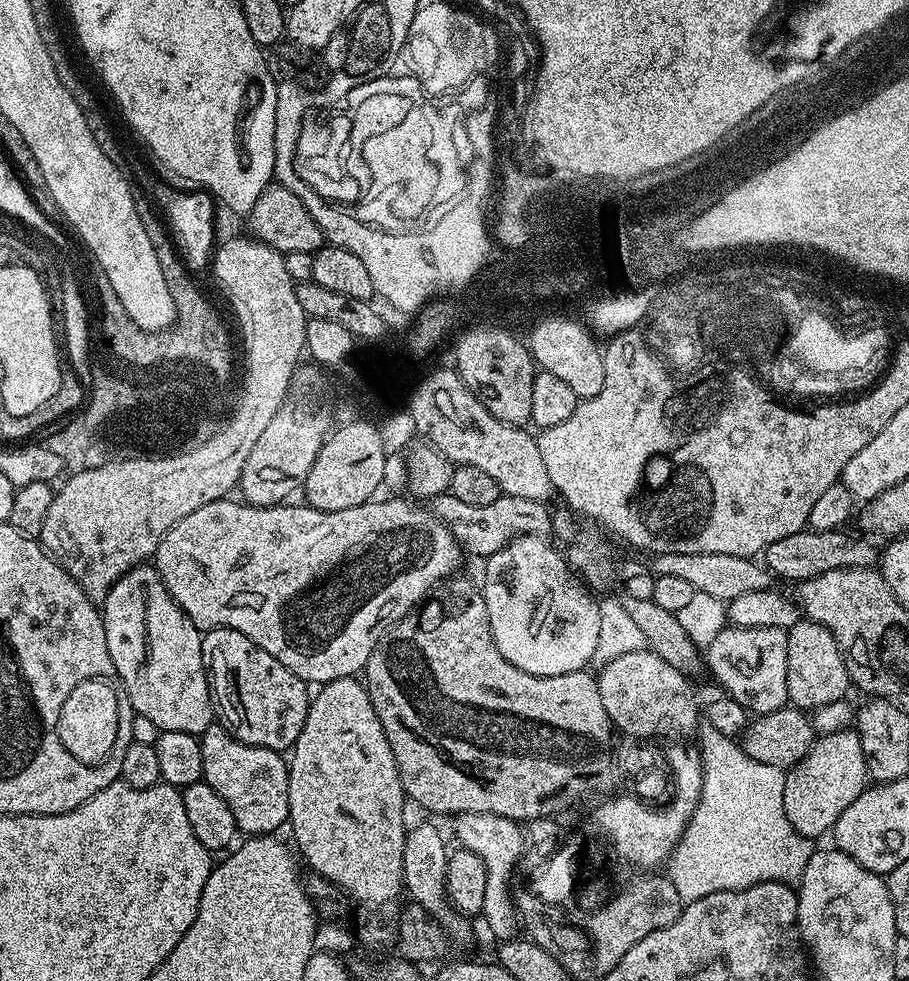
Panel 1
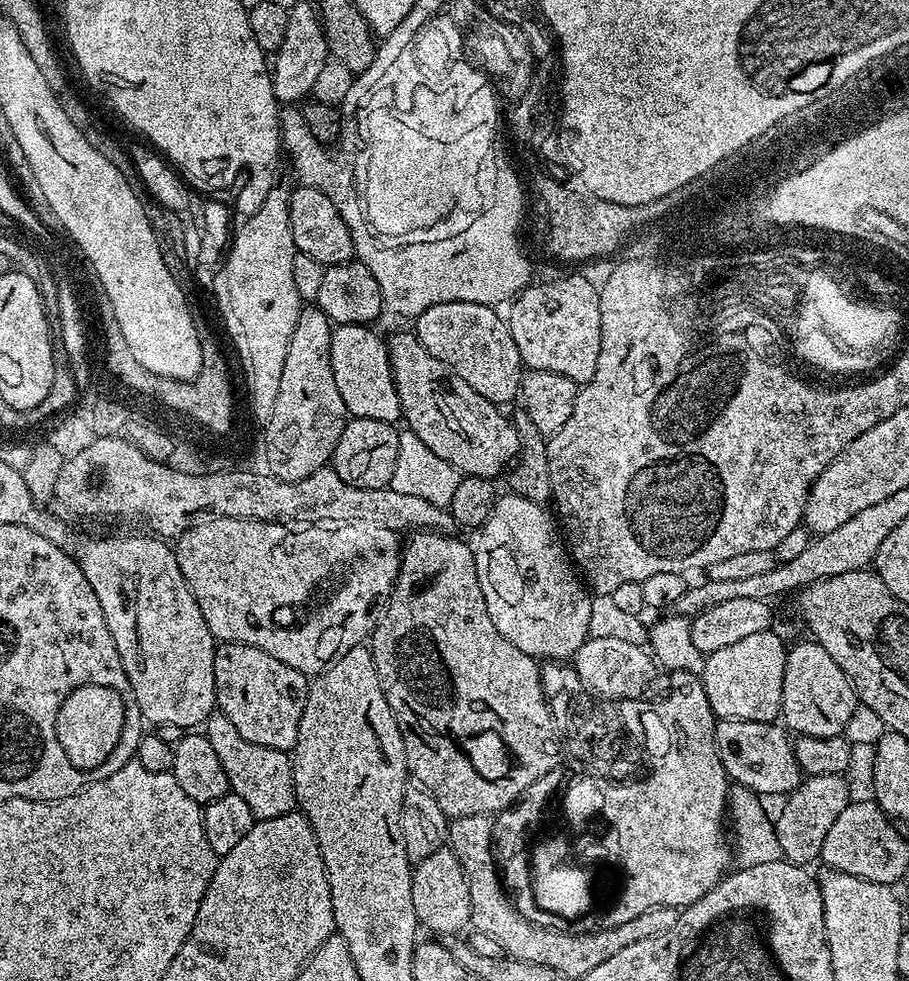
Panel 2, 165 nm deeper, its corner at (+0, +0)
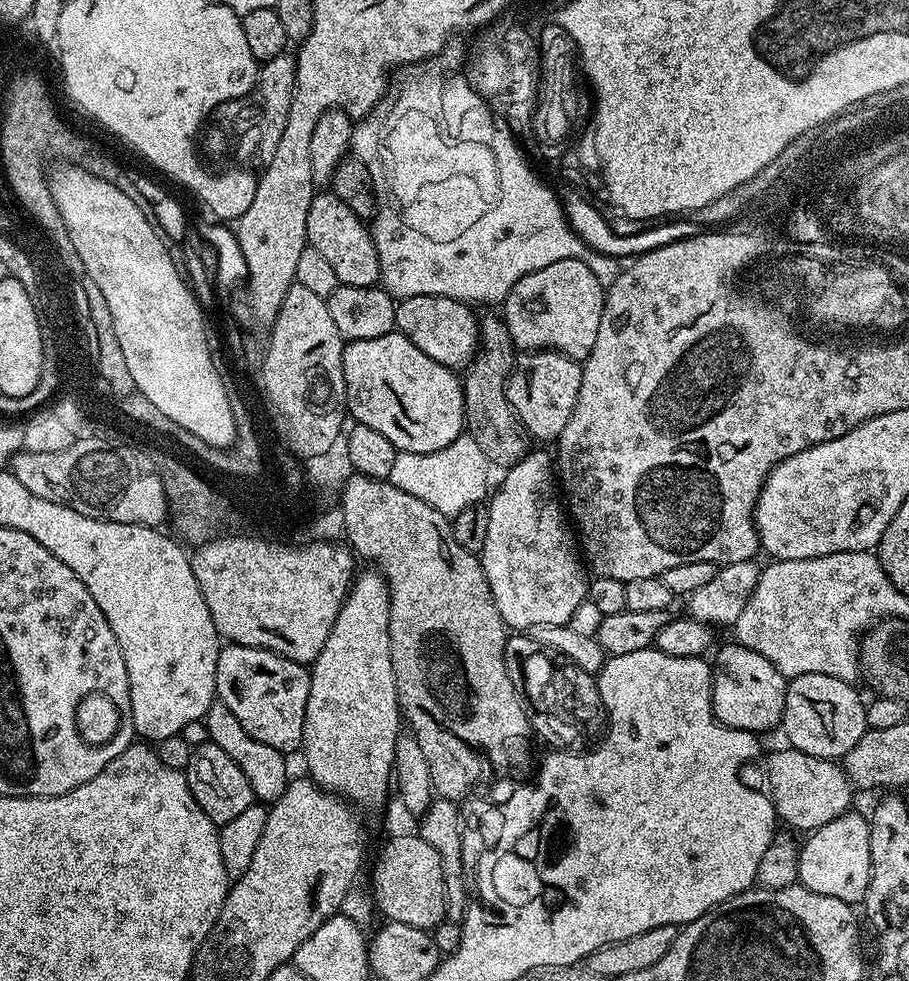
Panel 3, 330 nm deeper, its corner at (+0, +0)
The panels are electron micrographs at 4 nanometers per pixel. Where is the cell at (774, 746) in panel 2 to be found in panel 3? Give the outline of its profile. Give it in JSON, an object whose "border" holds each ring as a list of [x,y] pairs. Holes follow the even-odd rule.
{"border":[[[784,746],[781,752],[772,752],[768,756],[767,791],[776,807],[781,825],[789,824],[803,834],[811,834],[817,828],[834,822],[844,812],[853,807],[854,789],[843,767],[835,760],[819,760],[807,756],[791,746]]]}

